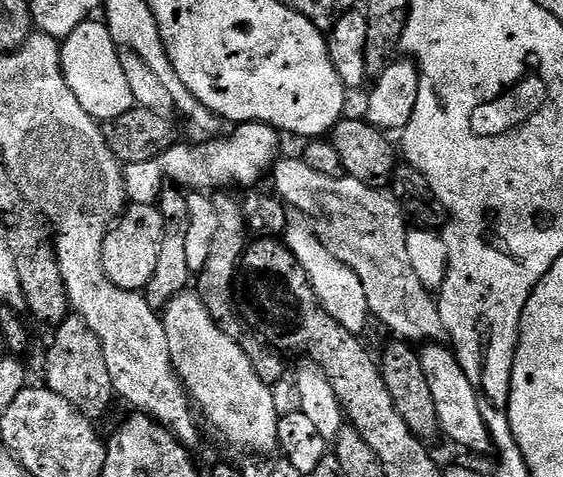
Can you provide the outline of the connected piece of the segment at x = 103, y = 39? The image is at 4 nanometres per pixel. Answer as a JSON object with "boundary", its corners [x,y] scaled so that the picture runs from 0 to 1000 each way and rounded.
{"boundary":[[[160,44],[126,69],[112,90],[110,132],[115,166],[165,249],[199,254],[238,229],[240,210],[215,134],[210,94],[185,46]]]}

